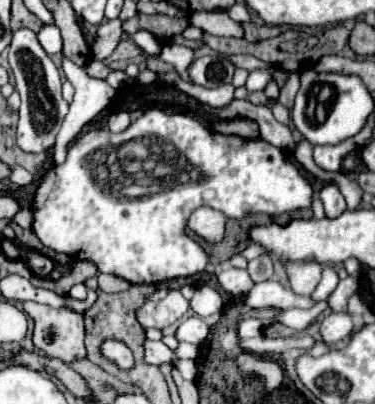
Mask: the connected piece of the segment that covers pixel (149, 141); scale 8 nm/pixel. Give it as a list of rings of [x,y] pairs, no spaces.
[[[153,108],[145,111],[135,122],[131,122],[125,132],[113,134],[107,130],[89,130],[87,134],[79,136],[68,148],[67,163],[57,166],[56,171],[47,171],[44,174],[37,192],[35,192],[33,204],[31,204],[31,212],[33,212],[33,226],[31,228],[47,248],[51,248],[55,252],[63,252],[63,254],[77,258],[77,260],[89,260],[99,268],[99,272],[119,276],[131,284],[157,284],[157,282],[165,282],[165,280],[173,280],[173,278],[193,276],[197,272],[203,272],[203,268],[207,266],[209,256],[203,252],[203,248],[199,244],[195,244],[189,236],[185,236],[185,224],[187,224],[189,212],[197,210],[199,206],[211,206],[215,210],[223,210],[227,218],[243,218],[243,216],[255,214],[255,212],[277,216],[277,214],[291,212],[297,208],[309,208],[311,196],[313,196],[313,190],[311,190],[309,182],[291,164],[287,154],[283,150],[271,146],[269,142],[265,142],[261,138],[245,140],[239,136],[223,136],[223,134],[207,130],[199,120],[195,120],[191,116],[165,114],[164,111]]]

